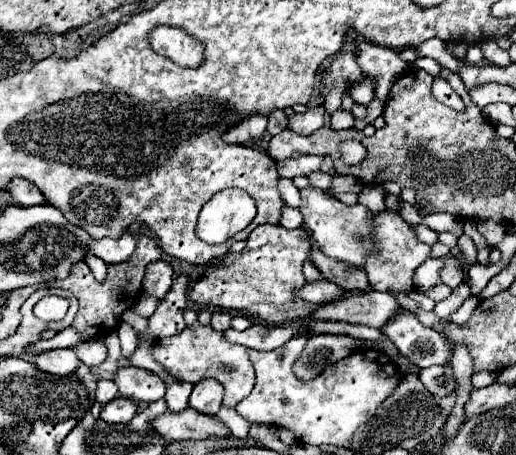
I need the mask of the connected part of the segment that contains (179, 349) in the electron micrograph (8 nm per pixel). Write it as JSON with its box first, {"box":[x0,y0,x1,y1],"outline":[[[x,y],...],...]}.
{"box":[155,324,255,406],"outline":[[[193,324],[185,328],[181,334],[163,338],[155,342],[155,360],[177,380],[197,384],[205,378],[215,378],[225,386],[225,406],[237,406],[243,398],[247,398],[255,384],[255,372],[247,356],[247,348],[241,344],[233,344],[223,338],[221,332],[215,332],[211,326]]]}

